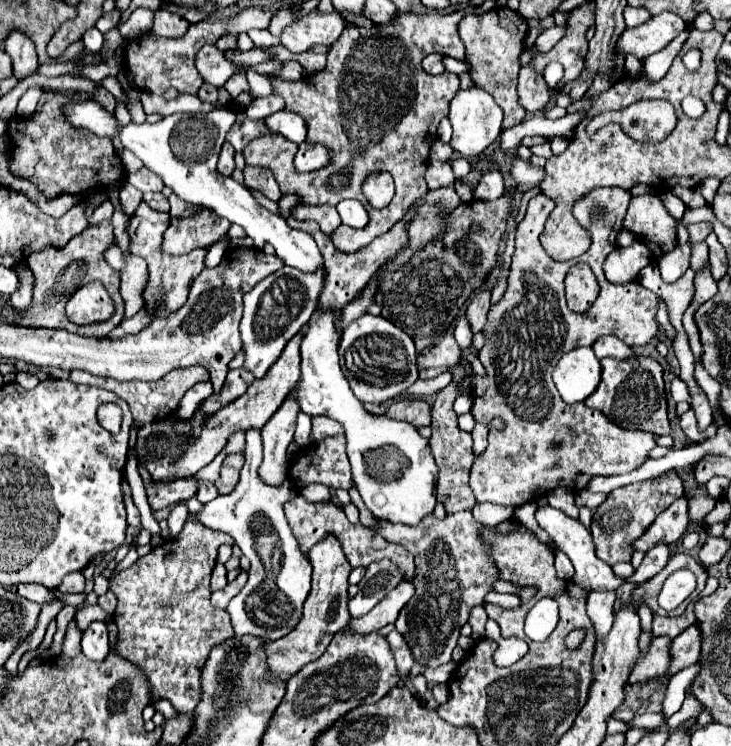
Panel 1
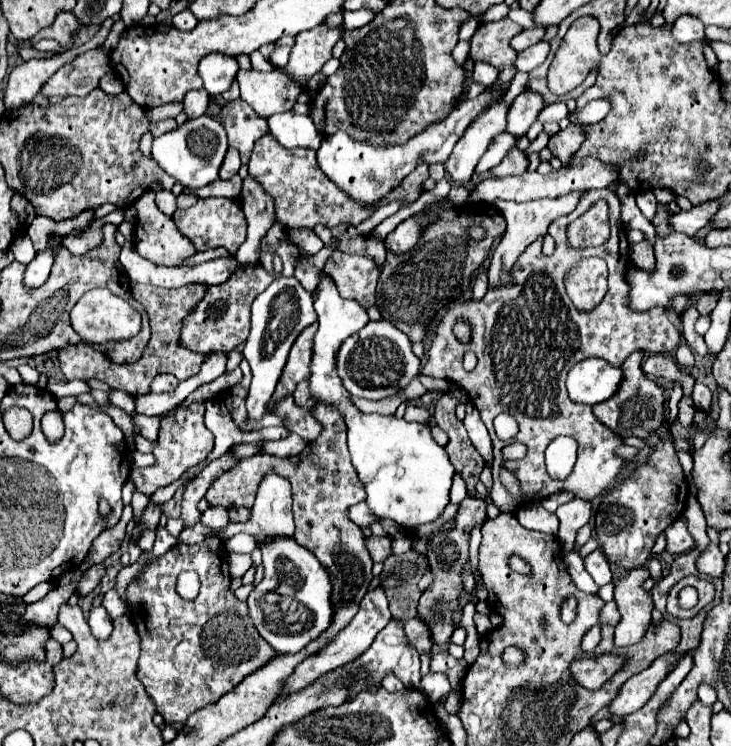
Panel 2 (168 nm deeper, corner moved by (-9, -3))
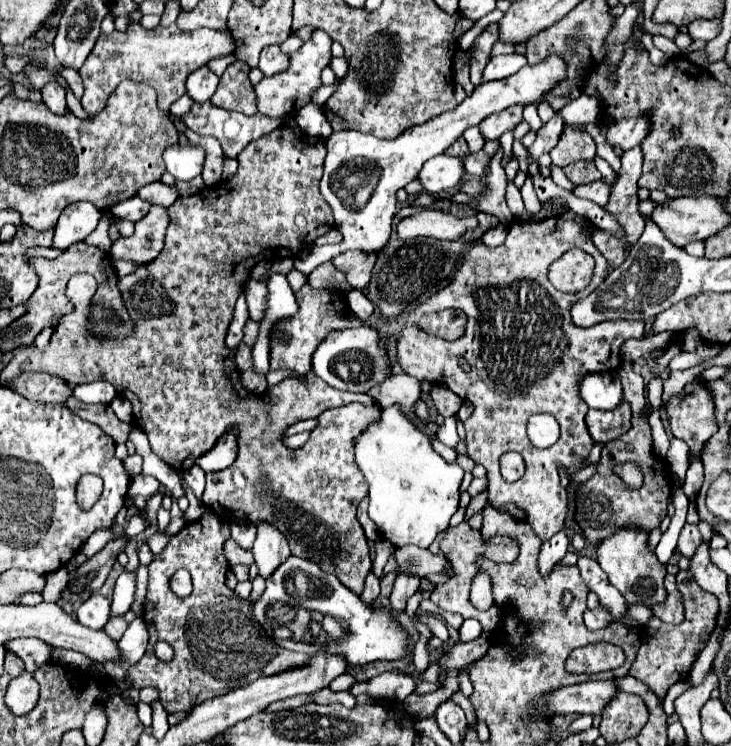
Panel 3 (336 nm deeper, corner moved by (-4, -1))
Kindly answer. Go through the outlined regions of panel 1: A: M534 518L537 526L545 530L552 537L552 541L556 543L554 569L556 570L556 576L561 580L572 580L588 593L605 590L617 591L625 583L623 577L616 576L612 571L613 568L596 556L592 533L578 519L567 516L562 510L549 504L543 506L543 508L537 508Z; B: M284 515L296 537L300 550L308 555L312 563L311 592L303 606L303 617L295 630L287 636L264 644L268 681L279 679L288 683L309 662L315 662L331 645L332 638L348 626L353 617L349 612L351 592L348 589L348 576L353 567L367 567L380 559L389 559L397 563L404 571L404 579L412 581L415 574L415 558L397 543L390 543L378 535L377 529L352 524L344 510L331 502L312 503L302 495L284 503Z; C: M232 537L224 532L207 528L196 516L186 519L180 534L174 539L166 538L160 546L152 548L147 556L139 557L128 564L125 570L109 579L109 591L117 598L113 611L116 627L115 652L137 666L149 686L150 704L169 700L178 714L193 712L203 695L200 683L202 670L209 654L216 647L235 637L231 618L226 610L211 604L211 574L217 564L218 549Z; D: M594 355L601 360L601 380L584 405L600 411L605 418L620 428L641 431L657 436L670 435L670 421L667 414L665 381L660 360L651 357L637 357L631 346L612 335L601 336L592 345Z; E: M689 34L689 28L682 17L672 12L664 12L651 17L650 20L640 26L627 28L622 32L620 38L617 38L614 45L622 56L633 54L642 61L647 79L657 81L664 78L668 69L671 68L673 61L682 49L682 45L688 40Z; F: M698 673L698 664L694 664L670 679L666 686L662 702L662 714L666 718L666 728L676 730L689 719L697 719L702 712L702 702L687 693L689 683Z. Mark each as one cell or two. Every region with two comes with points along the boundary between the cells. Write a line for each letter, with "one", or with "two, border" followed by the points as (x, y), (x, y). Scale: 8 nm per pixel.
A: two, border (557, 549), (559, 548), (563, 551), (571, 561), (574, 570), (571, 579)
B: two, border (307, 554), (321, 538), (331, 533), (339, 542), (347, 562), (352, 567)
C: one
D: two, border (633, 354), (631, 357), (623, 360), (608, 356), (601, 361)
E: two, border (687, 28), (664, 47), (650, 54), (642, 62)
F: two, border (687, 693), (679, 709), (666, 719)

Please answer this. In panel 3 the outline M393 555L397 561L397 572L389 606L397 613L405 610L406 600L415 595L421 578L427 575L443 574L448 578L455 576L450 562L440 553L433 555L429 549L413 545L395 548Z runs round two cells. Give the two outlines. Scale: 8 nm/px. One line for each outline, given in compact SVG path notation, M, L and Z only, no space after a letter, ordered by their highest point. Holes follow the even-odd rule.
M413 545L395 548L393 555L397 561L397 570L407 570L418 577L443 574L448 578L455 576L450 562L440 553L433 555L429 549Z
M407 570L395 572L393 591L389 595L389 606L395 613L405 610L406 600L415 595L420 581L421 577Z

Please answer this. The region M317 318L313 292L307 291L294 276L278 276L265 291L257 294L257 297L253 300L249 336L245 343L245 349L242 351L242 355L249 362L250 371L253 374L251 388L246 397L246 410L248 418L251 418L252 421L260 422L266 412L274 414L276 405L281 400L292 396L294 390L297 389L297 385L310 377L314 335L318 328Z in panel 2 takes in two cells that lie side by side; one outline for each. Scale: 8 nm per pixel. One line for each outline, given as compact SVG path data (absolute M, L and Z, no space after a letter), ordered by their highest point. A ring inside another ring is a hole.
M278 276L273 283L257 294L251 307L250 331L242 351L253 374L251 388L246 397L248 418L258 423L266 415L271 396L289 357L293 342L309 325L316 324L313 292L307 291L294 276Z
M318 324L309 325L293 342L293 348L290 350L283 374L281 374L275 392L271 396L269 408L267 409L269 414L274 414L276 405L281 400L292 396L294 390L297 389L297 385L310 377L314 335L317 328Z

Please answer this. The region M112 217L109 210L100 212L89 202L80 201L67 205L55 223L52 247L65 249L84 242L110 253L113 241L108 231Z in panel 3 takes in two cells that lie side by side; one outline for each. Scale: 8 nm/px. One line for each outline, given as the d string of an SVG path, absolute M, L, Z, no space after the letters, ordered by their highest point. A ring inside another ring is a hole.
M80 201L67 205L55 223L52 247L65 249L83 242L95 231L100 218L100 210L92 203Z
M110 211L101 212L101 218L99 219L98 226L95 231L92 231L91 235L88 235L87 239L84 239L86 245L102 248L102 251L111 252L113 241L111 241L108 235L109 227L111 226L111 218L113 217Z

